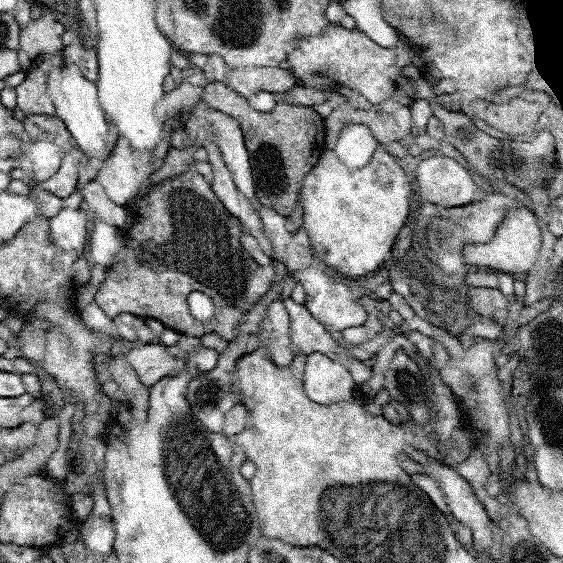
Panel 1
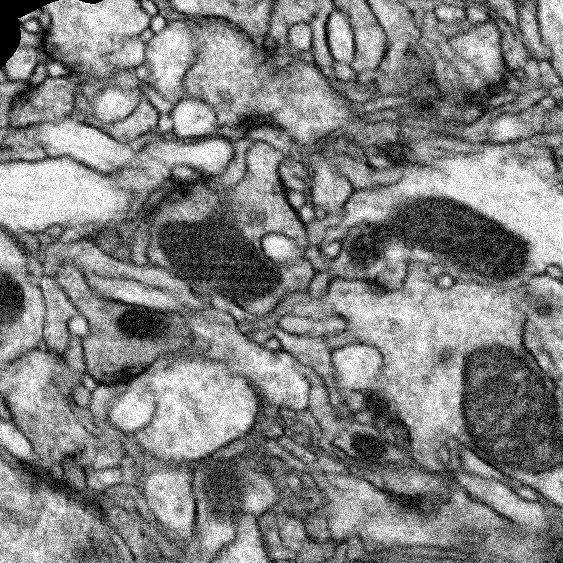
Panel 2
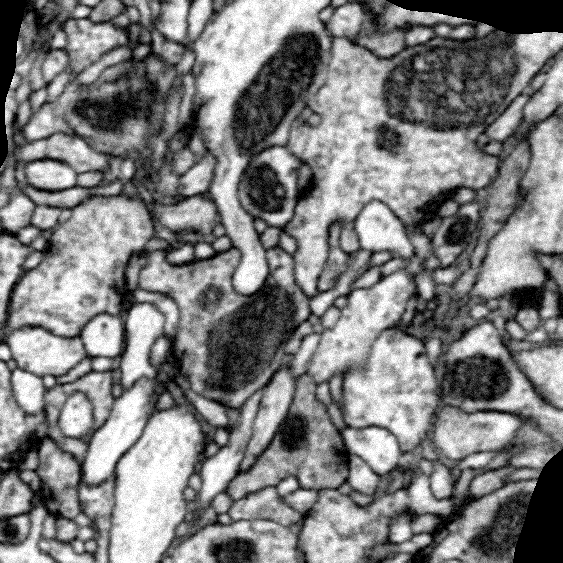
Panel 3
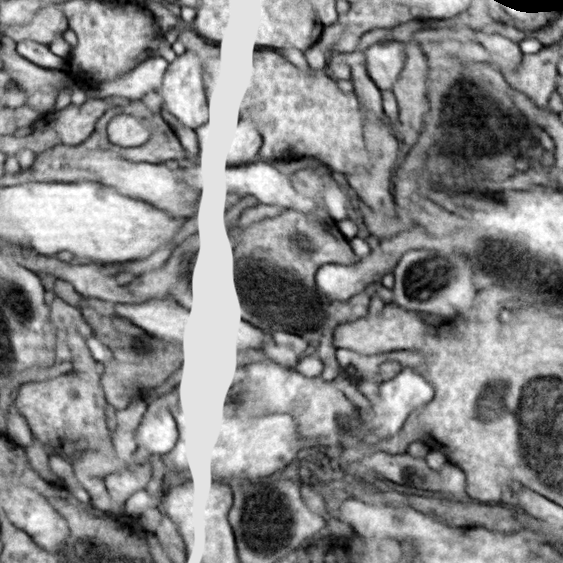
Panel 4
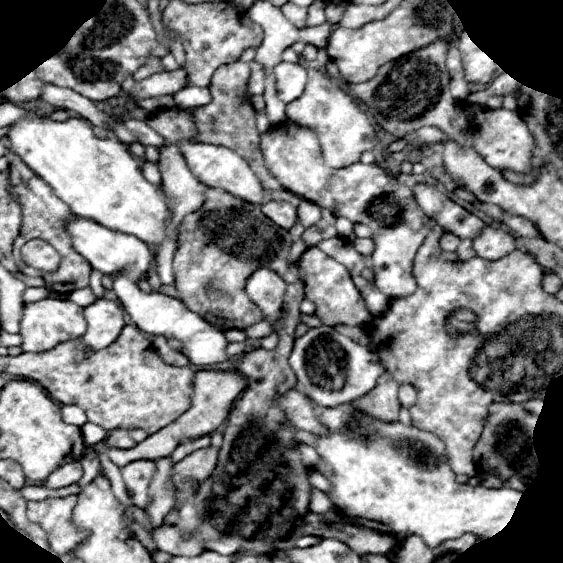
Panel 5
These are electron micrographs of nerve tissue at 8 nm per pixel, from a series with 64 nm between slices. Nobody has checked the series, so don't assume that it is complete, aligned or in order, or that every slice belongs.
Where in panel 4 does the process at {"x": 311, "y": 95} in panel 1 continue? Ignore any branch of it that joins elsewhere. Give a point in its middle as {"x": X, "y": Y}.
{"x": 82, "y": 357}

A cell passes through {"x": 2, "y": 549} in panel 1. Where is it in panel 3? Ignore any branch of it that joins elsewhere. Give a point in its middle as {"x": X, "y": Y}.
{"x": 108, "y": 9}

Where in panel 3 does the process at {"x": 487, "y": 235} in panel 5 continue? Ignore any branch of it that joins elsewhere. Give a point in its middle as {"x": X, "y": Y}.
{"x": 465, "y": 194}

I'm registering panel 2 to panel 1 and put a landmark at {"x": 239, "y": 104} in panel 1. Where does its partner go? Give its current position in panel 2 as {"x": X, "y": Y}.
{"x": 78, "y": 299}

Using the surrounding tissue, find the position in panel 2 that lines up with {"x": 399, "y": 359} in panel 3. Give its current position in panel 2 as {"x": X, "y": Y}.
{"x": 228, "y": 412}

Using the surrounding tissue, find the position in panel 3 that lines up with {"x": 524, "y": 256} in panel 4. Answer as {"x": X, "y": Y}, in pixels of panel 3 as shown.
{"x": 261, "y": 87}

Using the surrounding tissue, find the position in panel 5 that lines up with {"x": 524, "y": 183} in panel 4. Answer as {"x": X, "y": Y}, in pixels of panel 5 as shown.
{"x": 317, "y": 497}

